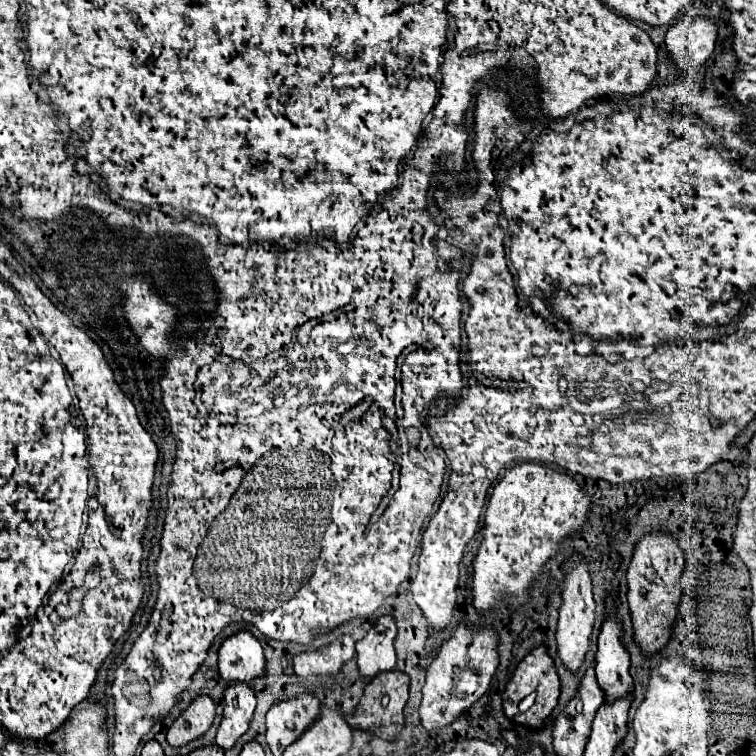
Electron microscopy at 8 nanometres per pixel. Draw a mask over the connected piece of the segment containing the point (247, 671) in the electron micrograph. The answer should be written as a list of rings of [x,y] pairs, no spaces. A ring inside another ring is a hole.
[[[239,632],[223,642],[219,648],[219,672],[221,678],[231,682],[251,682],[267,674],[263,648],[251,632]]]

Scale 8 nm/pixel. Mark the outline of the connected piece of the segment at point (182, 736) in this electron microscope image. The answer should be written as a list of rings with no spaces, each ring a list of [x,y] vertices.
[[[197,696],[191,706],[175,720],[167,732],[167,742],[173,748],[183,748],[191,740],[201,738],[215,720],[215,704],[209,696]]]

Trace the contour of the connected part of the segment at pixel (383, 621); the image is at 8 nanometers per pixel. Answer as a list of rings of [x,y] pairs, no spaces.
[[[383,616],[371,626],[369,634],[357,642],[357,666],[363,680],[369,682],[381,672],[395,670],[395,636],[395,620],[391,616]]]

